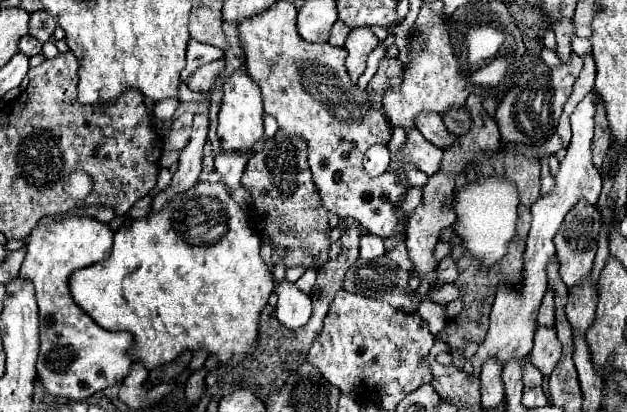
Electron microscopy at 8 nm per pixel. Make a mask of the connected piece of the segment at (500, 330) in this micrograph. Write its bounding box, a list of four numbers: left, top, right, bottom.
[474,92,602,374]

